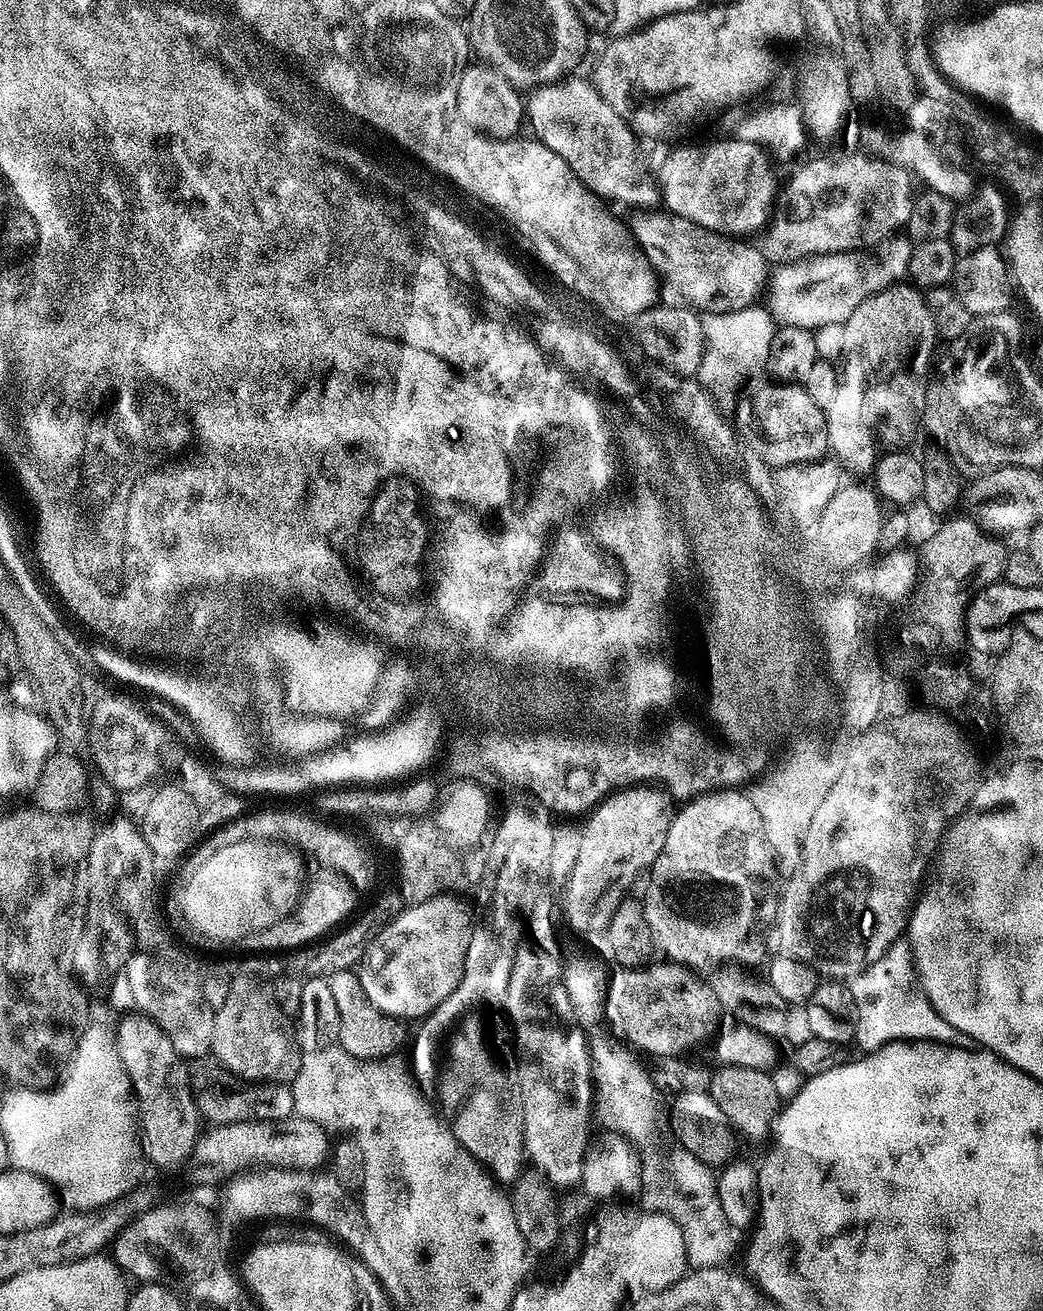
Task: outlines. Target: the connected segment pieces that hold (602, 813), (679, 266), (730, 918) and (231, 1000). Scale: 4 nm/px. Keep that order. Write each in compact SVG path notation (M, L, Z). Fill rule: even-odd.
M620 790L615 794L609 794L595 805L587 813L588 819L591 821L589 828L585 828L583 840L580 843L580 853L575 858L576 868L572 873L572 882L569 885L568 893L565 891L558 892L558 900L564 903L564 920L576 932L588 932L591 928L602 930L614 914L616 907L613 904L604 906L604 890L610 884L610 880L614 878L620 862L624 862L628 856L630 858L643 857L644 847L648 844L648 839L651 838L652 824L648 820L652 820L660 812L660 798L652 793L655 791L644 790L648 792L632 792L636 790Z
M636 210L631 213L632 236L636 239L637 244L635 247L642 253L648 267L661 281L664 279L685 300L681 301L689 309L700 314L726 314L743 308L752 308L756 304L754 303L756 295L763 290L764 282L766 288L766 281L770 276L769 265L759 253L747 252L746 249L736 245L739 243L729 242L727 239L695 226L685 226L671 214L662 216L658 213L644 210Z
M717 790L714 792L706 792L698 796L693 796L691 800L681 803L680 809L672 816L672 821L668 824L668 829L664 832L664 837L660 840L660 849L656 852L656 857L652 860L652 865L648 868L648 881L644 884L644 900L642 899L642 909L646 924L650 928L655 940L655 947L661 952L664 951L669 961L673 964L679 964L688 970L696 970L692 968L708 968L715 960L744 960L747 956L750 956L750 949L745 946L744 940L748 940L748 928L752 928L752 912L756 912L756 888L760 888L760 872L764 872L764 856L762 855L763 847L760 845L760 836L756 836L756 827L752 825L752 816L748 816L748 809L742 806L740 799L737 796L727 795L723 790Z
M238 975L231 981L229 986L229 993L226 995L226 1000L222 1006L215 1009L214 1015L212 1016L212 1047L210 1049L211 1059L215 1060L217 1064L222 1065L227 1072L232 1073L233 1076L245 1081L245 1082L272 1082L277 1079L276 1076L284 1067L288 1064L288 1040L290 1044L290 1036L284 1033L284 1023L286 1023L286 1017L283 1012L280 1011L278 1002L274 998L271 987L266 983L263 984L260 980L255 980L252 976L240 976Z

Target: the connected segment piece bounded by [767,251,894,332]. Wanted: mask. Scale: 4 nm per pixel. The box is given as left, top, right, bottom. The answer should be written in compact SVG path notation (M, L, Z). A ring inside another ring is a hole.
M859 251L820 255L800 260L798 263L781 264L773 271L770 282L771 285L774 284L774 288L768 300L769 317L779 327L811 332L818 332L818 329L830 326L834 328L842 326L867 297L872 297L874 293L881 292L894 284L890 279L890 272L884 266L884 259L878 260L874 254L868 256L866 252ZM828 276L834 276L834 306L824 308L824 312L800 312L802 292L810 284L826 280Z

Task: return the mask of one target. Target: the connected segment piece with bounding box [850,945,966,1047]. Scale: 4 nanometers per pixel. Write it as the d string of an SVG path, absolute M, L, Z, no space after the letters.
M893 946L886 954L882 954L873 964L868 964L862 971L862 978L858 982L850 982L854 985L854 994L850 998L858 1000L876 1000L876 1008L890 1008L890 1036L895 1040L931 1040L933 1044L951 1044L953 1047L963 1047L965 1039L961 1032L954 1030L950 1022L946 1022L930 1006L927 998L920 989L912 985L912 971L905 946Z

